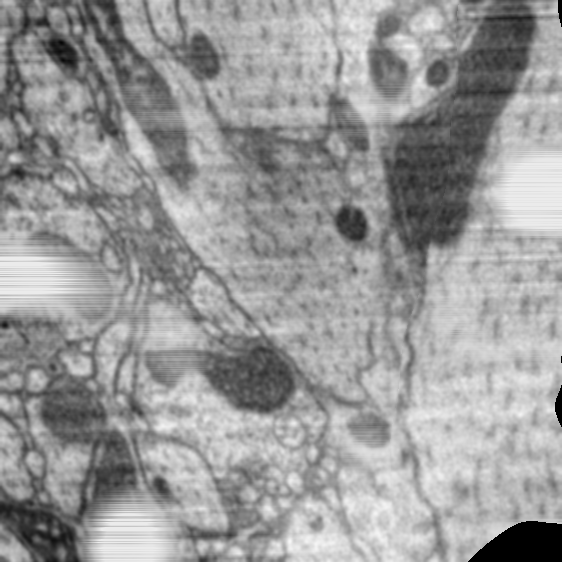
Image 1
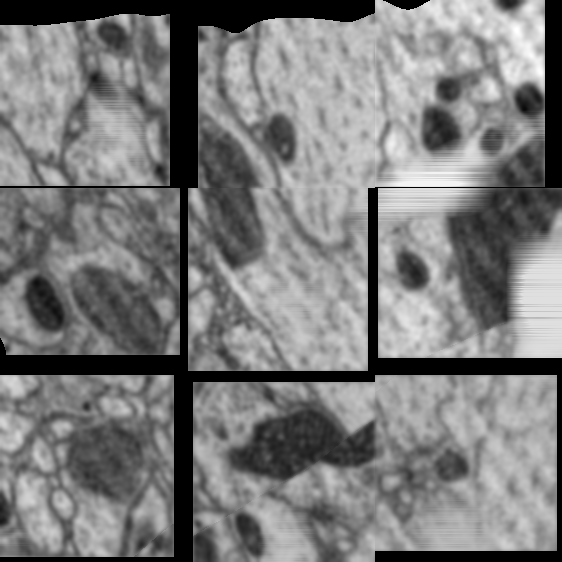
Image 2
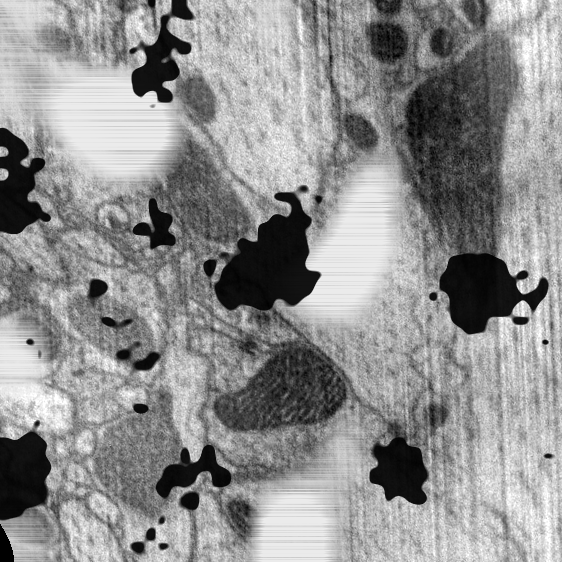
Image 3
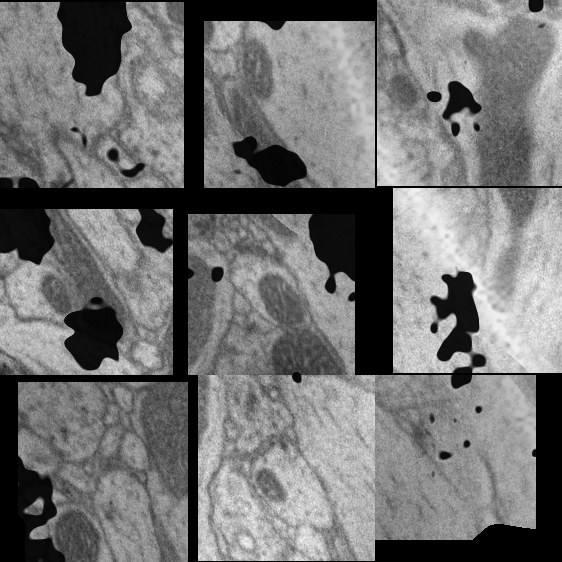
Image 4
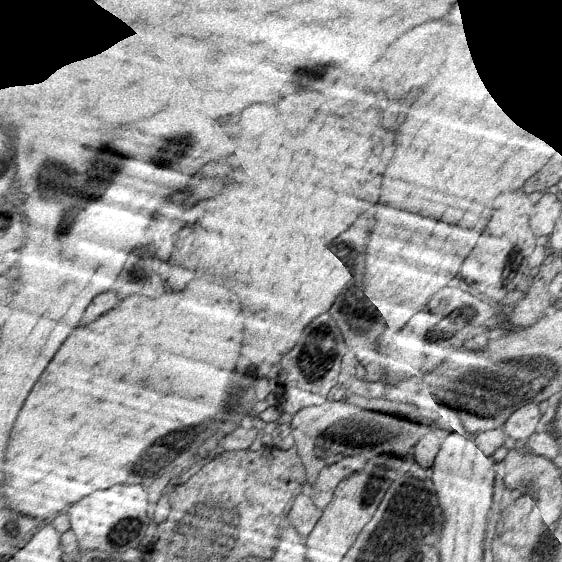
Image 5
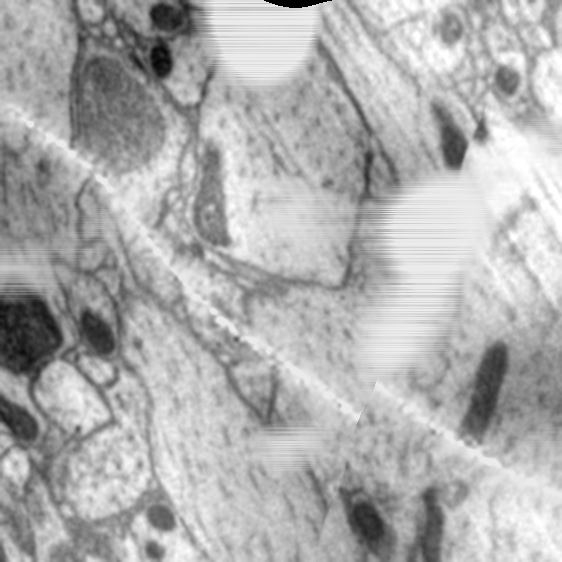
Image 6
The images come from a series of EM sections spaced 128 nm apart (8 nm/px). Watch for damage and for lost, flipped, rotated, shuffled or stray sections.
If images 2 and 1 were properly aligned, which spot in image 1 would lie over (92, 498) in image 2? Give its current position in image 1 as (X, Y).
(59, 452)

